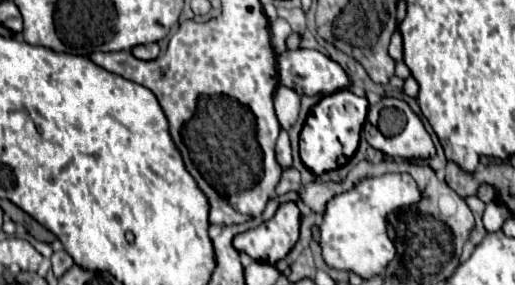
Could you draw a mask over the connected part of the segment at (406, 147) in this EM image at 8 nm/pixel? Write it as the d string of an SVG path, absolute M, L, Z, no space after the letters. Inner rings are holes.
M389 97L382 98L377 104L369 107L366 122L367 125L365 125L363 131L365 131L367 143L371 147L383 151L385 155L403 157L403 159L429 159L429 157L435 155L433 141L431 141L429 133L425 131L421 119L403 100ZM386 107L396 108L405 117L403 129L393 137L385 137L379 131L379 127L375 127L379 113Z

